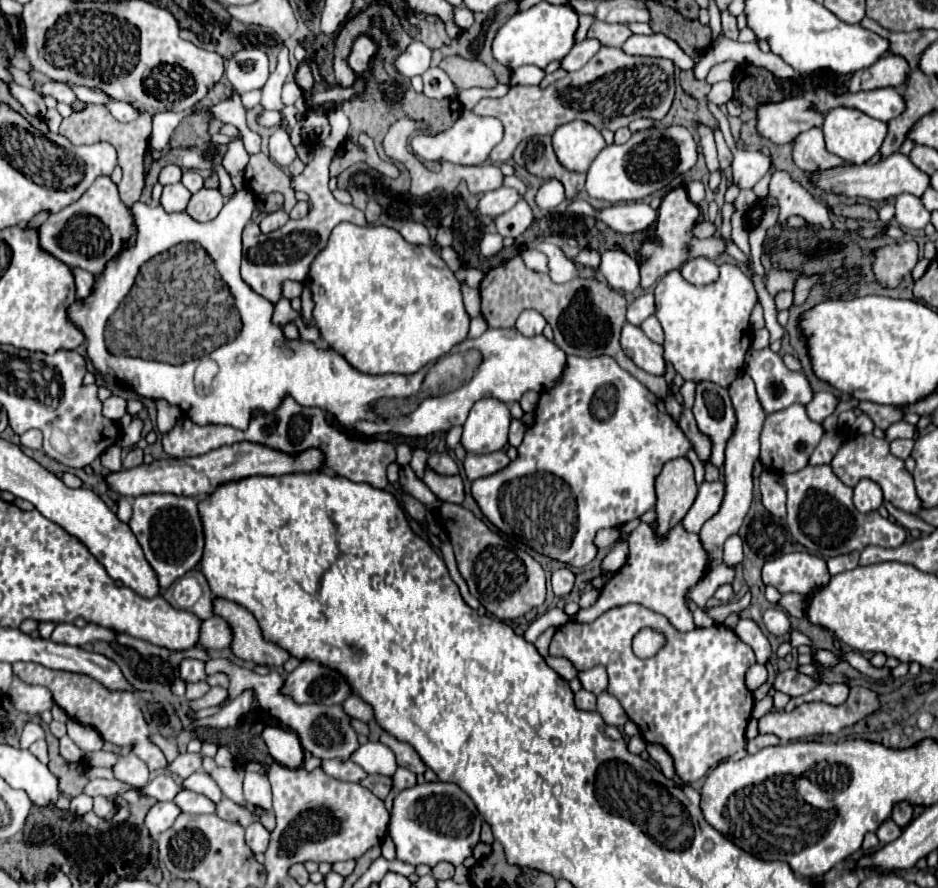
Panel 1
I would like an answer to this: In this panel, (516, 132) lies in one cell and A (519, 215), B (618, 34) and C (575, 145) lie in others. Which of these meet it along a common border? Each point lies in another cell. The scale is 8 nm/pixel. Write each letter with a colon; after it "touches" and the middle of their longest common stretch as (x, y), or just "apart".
A: apart
B: touches (612, 46)
C: touches (576, 120)

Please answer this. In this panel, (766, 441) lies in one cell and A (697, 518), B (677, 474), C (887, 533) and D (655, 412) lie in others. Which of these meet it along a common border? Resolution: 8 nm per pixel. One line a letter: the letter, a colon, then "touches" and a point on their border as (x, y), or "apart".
A: apart
B: apart
C: touches (793, 472)
D: apart

